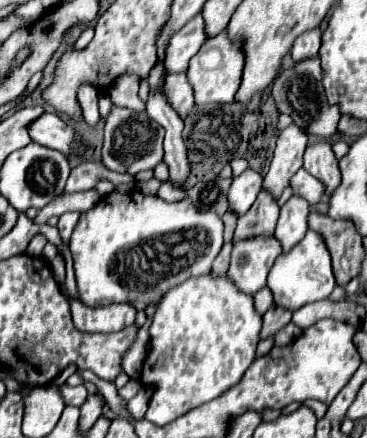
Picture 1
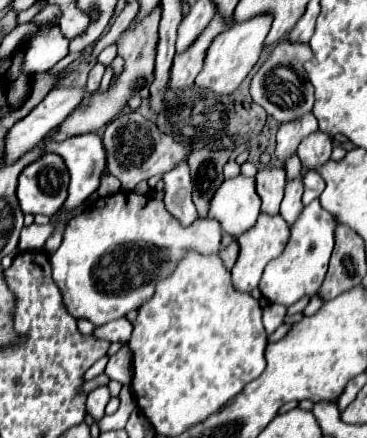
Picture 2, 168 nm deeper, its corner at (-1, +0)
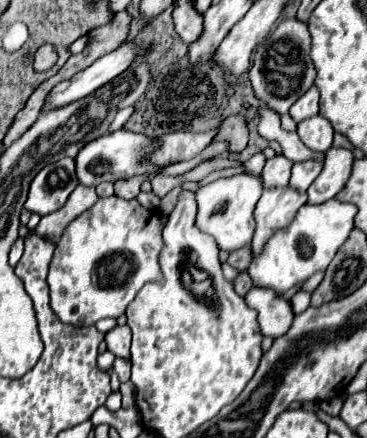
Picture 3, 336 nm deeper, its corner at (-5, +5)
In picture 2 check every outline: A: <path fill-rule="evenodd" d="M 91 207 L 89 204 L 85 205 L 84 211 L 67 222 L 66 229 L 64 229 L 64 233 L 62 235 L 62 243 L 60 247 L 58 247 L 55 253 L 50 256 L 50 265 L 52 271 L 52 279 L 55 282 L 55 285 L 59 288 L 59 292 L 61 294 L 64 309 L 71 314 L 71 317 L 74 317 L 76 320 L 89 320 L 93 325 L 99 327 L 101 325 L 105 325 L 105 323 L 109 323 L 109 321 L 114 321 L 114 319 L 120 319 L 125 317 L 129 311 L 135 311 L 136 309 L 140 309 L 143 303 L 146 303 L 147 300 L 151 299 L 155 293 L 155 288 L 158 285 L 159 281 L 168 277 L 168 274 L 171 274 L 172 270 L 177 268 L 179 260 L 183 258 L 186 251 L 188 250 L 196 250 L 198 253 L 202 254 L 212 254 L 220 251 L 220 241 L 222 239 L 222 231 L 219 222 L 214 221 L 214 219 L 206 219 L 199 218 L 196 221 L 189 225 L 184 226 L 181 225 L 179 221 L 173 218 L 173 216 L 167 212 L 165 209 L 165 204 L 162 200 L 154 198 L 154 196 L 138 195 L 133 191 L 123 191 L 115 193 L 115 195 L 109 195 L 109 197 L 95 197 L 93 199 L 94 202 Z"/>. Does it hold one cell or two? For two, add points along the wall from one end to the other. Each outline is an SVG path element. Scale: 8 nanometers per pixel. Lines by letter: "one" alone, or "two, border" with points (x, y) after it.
A: one

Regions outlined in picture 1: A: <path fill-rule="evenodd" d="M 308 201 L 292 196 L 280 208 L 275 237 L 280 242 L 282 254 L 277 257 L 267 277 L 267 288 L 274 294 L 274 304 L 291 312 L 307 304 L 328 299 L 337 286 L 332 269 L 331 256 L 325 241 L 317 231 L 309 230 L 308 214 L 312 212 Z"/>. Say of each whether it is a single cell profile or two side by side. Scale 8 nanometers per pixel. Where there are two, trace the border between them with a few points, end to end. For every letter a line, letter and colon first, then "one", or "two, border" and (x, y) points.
A: two, border (308, 229), (295, 245), (282, 254)

